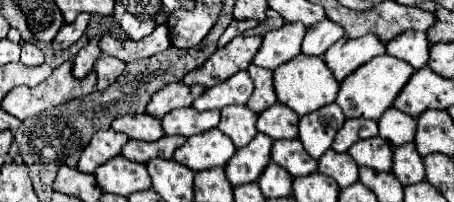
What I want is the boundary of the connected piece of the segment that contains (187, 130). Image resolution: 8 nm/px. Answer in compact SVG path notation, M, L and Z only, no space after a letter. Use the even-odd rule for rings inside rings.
M194 107L174 109L162 117L162 129L166 135L184 135L192 137L204 131L210 131L218 125L220 111L196 111Z

